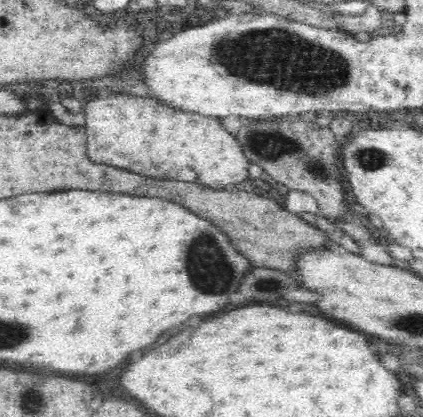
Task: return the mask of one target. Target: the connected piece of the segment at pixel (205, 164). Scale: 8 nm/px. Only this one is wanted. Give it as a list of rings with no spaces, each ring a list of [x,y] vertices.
[[[127,93],[109,97],[88,97],[83,104],[86,115],[85,130],[87,135],[88,155],[93,163],[105,164],[132,171],[150,178],[165,178],[182,182],[198,183],[216,190],[233,188],[248,178],[249,159],[236,137],[221,125],[222,118],[175,111],[165,102],[153,98]]]

